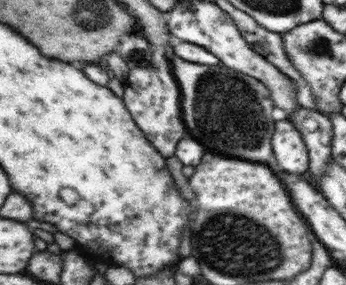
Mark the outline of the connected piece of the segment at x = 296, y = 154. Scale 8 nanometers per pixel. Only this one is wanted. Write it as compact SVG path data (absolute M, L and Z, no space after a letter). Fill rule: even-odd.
M288 119L278 121L278 130L274 130L274 154L278 154L282 170L300 175L308 166L304 138Z

